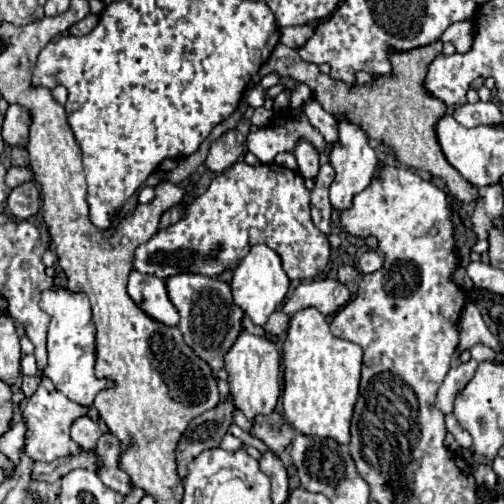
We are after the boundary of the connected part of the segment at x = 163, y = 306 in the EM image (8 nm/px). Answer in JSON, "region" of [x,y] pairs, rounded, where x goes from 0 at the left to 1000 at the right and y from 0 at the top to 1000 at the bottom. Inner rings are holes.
{"region":[[[262,536],[258,560],[254,560],[254,583],[306,635],[317,635],[321,643],[333,643],[333,647],[353,643],[357,623],[333,591],[325,556]]]}

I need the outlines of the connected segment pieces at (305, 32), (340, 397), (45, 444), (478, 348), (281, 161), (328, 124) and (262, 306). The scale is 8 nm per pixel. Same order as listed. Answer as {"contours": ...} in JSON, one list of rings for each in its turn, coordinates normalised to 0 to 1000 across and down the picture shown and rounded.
{"contours":[[[[611,48],[595,52],[595,56],[560,56],[556,60],[556,83],[567,87],[571,95],[591,99],[619,75],[619,67],[623,67],[623,60]]],[[[603,611],[575,631],[558,718],[563,732],[563,829],[595,861],[659,869],[671,881],[690,881],[694,829],[710,790],[718,690],[702,679],[659,667],[647,631],[627,611]]],[[[75,770],[67,778],[63,790],[56,790],[56,802],[44,817],[52,841],[56,841],[56,857],[52,857],[52,901],[63,909],[63,913],[83,913],[83,917],[103,917],[119,905],[135,905],[135,901],[147,901],[155,897],[159,889],[147,881],[143,869],[139,869],[139,847],[147,841],[151,829],[163,829],[163,825],[175,825],[175,806],[163,806],[163,802],[151,802],[137,794],[119,776],[95,778],[91,770]]],[[[944,683],[940,690],[933,690],[933,702],[937,702],[937,710],[948,714],[948,718],[980,714],[980,698],[976,698],[976,690],[968,690],[968,687],[960,687],[960,683]]],[[[579,302],[554,304],[546,312],[544,321],[552,327],[575,333],[581,339],[587,339],[591,335],[587,313]]],[[[611,198],[603,210],[603,230],[611,234],[611,242],[643,270],[647,282],[667,282],[667,262],[671,262],[671,246],[667,234],[659,226],[651,226],[627,198]]],[[[512,484],[492,500],[492,508],[464,536],[464,552],[460,552],[456,567],[460,567],[464,603],[476,607],[480,619],[488,627],[496,627],[496,635],[508,647],[524,647],[528,635],[536,631],[536,623],[560,607],[567,579],[575,571],[575,556],[571,556],[567,540],[560,536],[556,508],[528,484]]]]}

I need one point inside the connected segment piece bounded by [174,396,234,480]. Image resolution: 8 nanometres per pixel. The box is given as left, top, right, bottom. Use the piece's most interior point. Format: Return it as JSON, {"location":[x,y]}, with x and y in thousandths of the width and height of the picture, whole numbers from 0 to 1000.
{"location":[409,855]}

